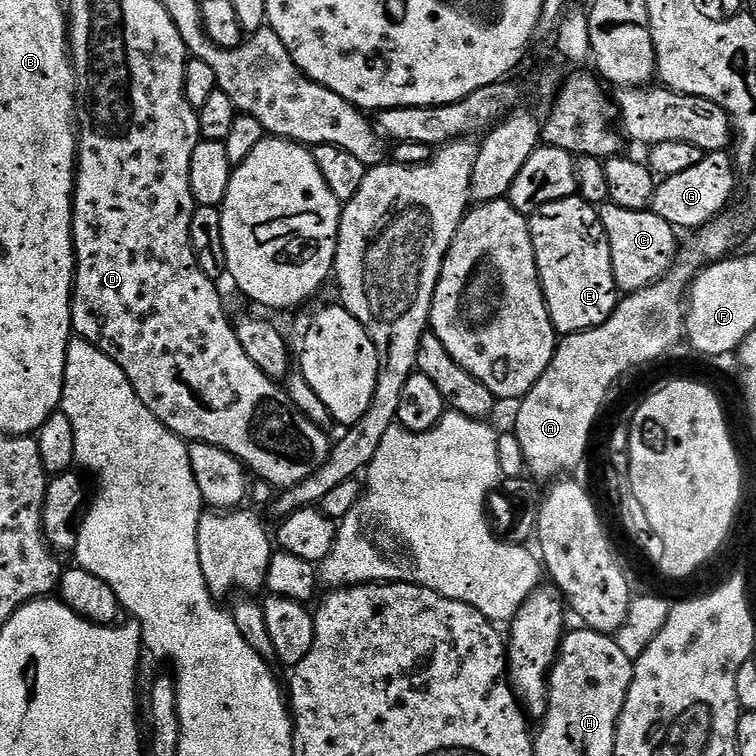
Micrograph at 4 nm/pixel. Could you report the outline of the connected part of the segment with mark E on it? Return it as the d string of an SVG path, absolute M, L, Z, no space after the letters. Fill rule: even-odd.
M568 202L546 204L531 213L528 221L536 255L536 269L540 275L540 285L544 287L544 301L548 307L550 322L561 337L573 336L576 332L602 326L602 322L610 318L618 303L614 266L610 258L610 242L600 221L600 213L591 204L576 202L573 208L570 205Z

